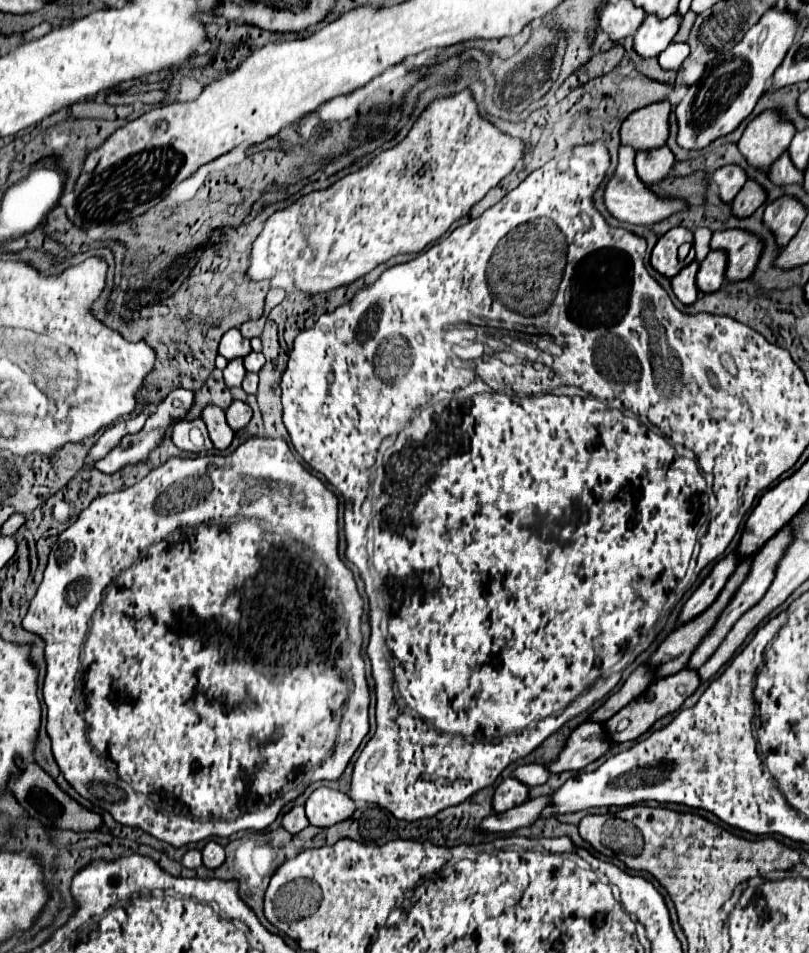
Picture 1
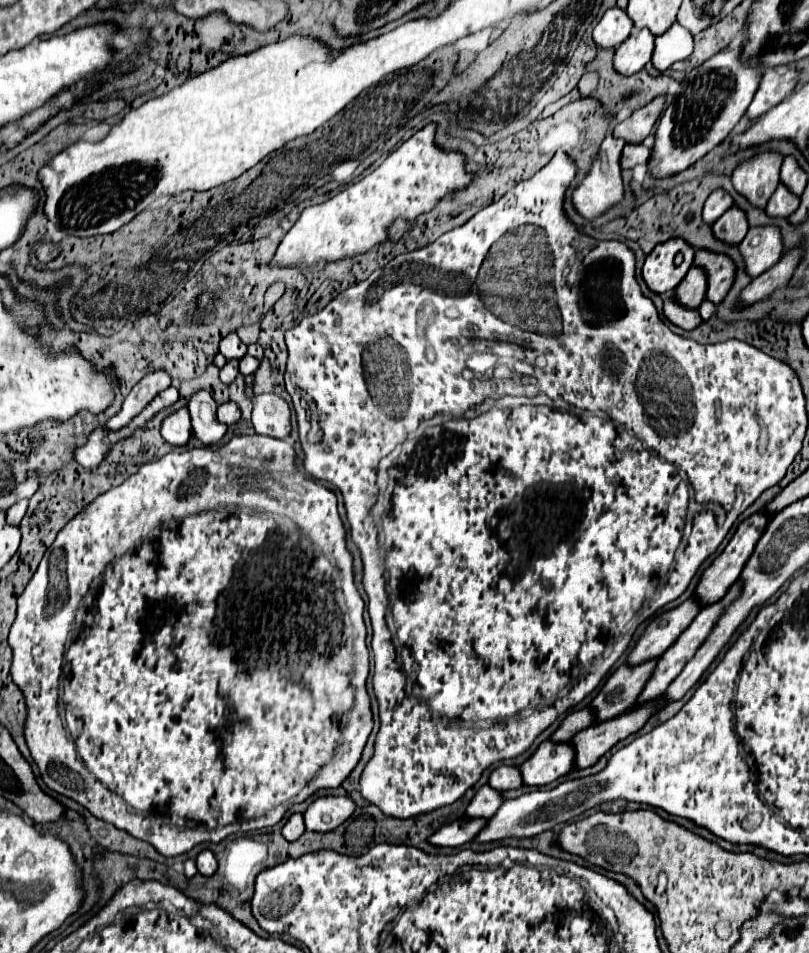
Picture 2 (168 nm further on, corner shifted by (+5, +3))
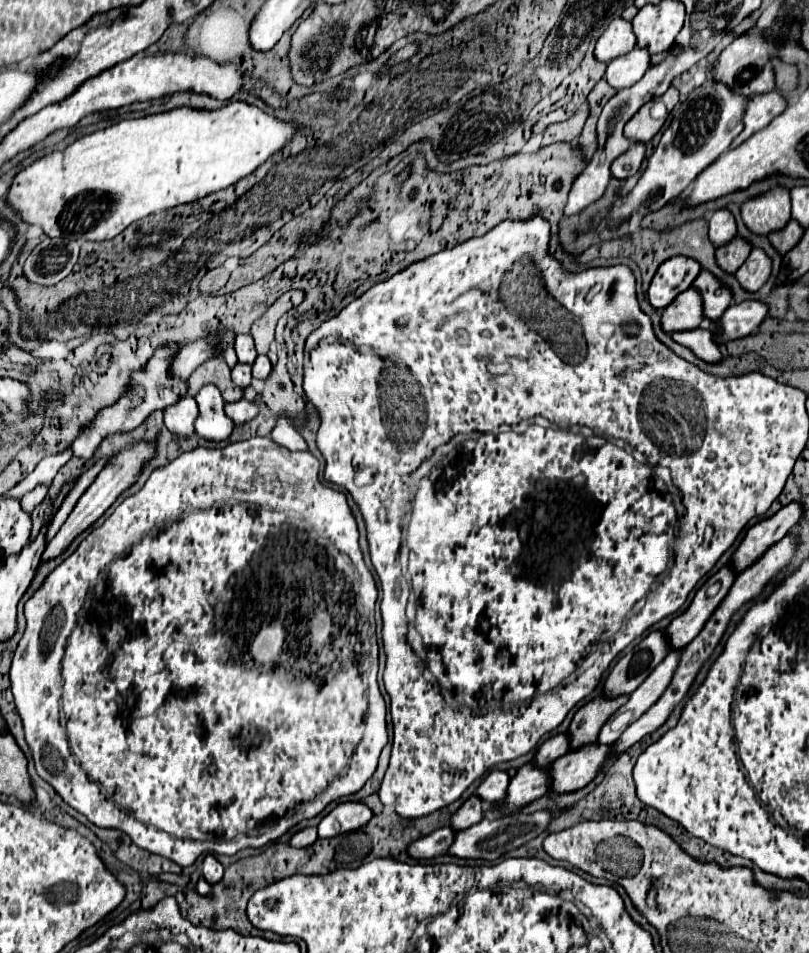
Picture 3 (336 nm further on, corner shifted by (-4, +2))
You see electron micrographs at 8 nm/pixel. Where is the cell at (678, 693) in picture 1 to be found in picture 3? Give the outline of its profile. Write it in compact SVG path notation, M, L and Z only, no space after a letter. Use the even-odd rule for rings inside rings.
M593 743L553 761L547 769L551 775L549 789L555 795L583 789L587 783L593 781L593 777L597 775L597 769L601 769L609 749L611 747L607 745Z

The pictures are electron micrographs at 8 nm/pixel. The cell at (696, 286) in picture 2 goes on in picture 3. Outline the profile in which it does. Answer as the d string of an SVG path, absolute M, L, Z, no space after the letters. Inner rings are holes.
M689 287L681 295L677 295L669 307L665 307L661 315L661 329L665 333L675 333L681 329L695 329L701 321L701 295L697 293L697 289Z

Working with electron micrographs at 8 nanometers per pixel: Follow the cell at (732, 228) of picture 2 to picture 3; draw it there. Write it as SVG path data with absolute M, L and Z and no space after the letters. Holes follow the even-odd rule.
M735 237L731 243L717 249L715 261L725 273L737 273L737 269L745 263L749 253L751 253L751 245L745 239Z

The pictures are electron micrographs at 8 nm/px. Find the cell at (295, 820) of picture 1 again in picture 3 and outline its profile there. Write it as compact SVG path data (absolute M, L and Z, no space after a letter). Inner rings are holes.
M307 827L307 829L303 829L303 831L299 831L299 833L295 833L293 835L293 839L291 839L291 845L293 847L309 847L309 845L313 845L317 841L317 829L315 827Z

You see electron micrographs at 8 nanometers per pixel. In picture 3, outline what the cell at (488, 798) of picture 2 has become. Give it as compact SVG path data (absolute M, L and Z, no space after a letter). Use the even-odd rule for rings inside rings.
M469 797L451 817L449 827L453 827L455 831L463 831L475 823L479 823L483 819L483 805L479 797Z

